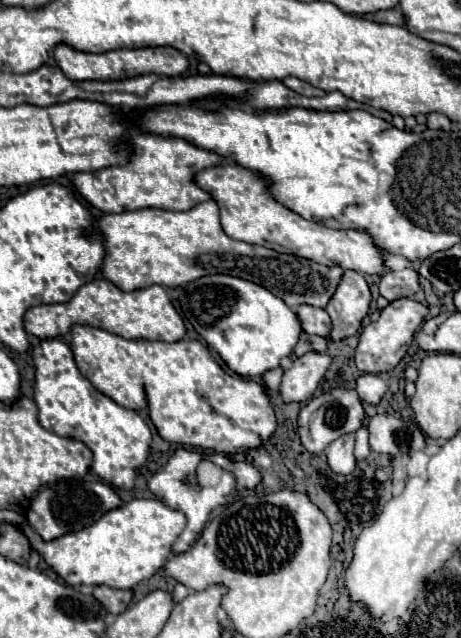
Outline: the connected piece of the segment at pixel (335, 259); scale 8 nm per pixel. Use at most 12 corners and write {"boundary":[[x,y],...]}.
{"boundary":[[236,162],[196,174],[234,240],[380,274],[368,232],[304,220]]}

